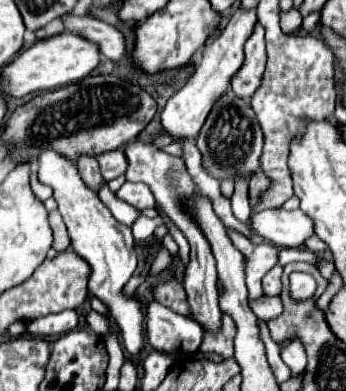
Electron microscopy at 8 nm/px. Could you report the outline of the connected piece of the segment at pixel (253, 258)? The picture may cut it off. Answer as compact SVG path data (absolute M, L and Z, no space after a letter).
M227 230L231 242L235 244L235 248L245 256L245 280L247 280L247 290L249 290L249 298L259 298L263 296L263 288L261 288L261 278L277 264L277 248L273 244L253 244L247 236L235 232L235 230Z

